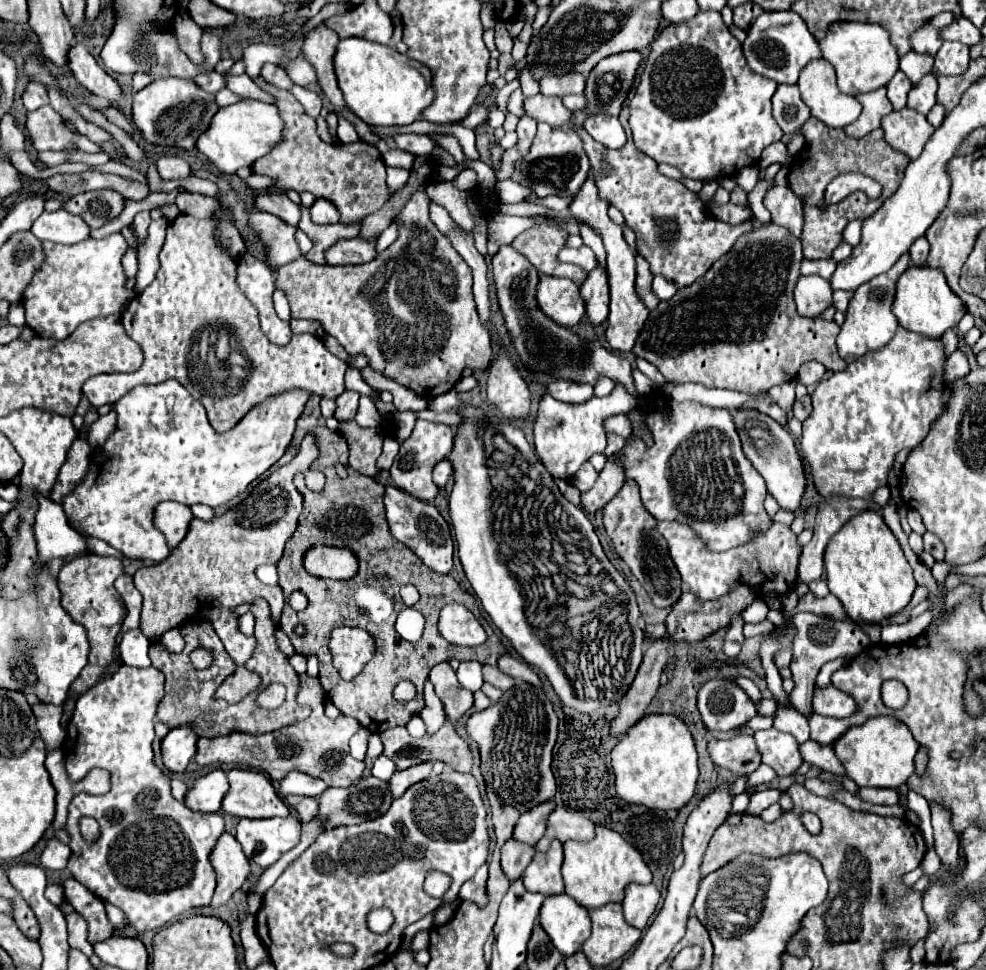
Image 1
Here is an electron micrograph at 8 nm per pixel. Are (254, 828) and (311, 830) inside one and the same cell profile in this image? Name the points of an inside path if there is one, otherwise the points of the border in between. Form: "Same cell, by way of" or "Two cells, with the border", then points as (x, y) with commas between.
Two cells, with the border (264, 870), (269, 869), (274, 863), (278, 862), (278, 859), (283, 854), (286, 854), (298, 845), (301, 839), (301, 823)

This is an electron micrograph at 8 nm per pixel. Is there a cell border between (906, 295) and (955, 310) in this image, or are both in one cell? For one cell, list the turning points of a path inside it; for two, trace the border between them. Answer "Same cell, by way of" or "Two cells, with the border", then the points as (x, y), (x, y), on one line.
Same cell, by way of (935, 322)

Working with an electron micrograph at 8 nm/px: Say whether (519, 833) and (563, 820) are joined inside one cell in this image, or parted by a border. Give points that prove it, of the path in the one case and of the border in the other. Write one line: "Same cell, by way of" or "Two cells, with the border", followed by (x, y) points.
Two cells, with the border (535, 848), (538, 844), (538, 841), (540, 841), (540, 839), (544, 836), (548, 815), (555, 809), (556, 805)

